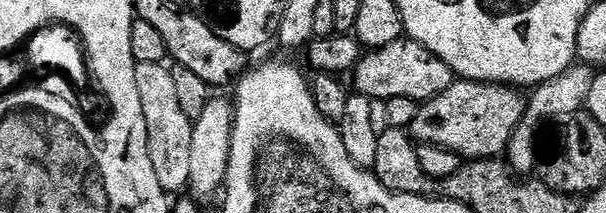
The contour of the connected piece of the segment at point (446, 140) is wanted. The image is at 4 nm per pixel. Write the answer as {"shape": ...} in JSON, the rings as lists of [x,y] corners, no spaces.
{"shape":[[[455,79],[444,94],[425,101],[409,131],[415,141],[452,150],[463,161],[493,160],[501,157],[510,144],[516,126],[526,112],[527,101],[521,91],[505,84],[487,84],[481,80]]]}

